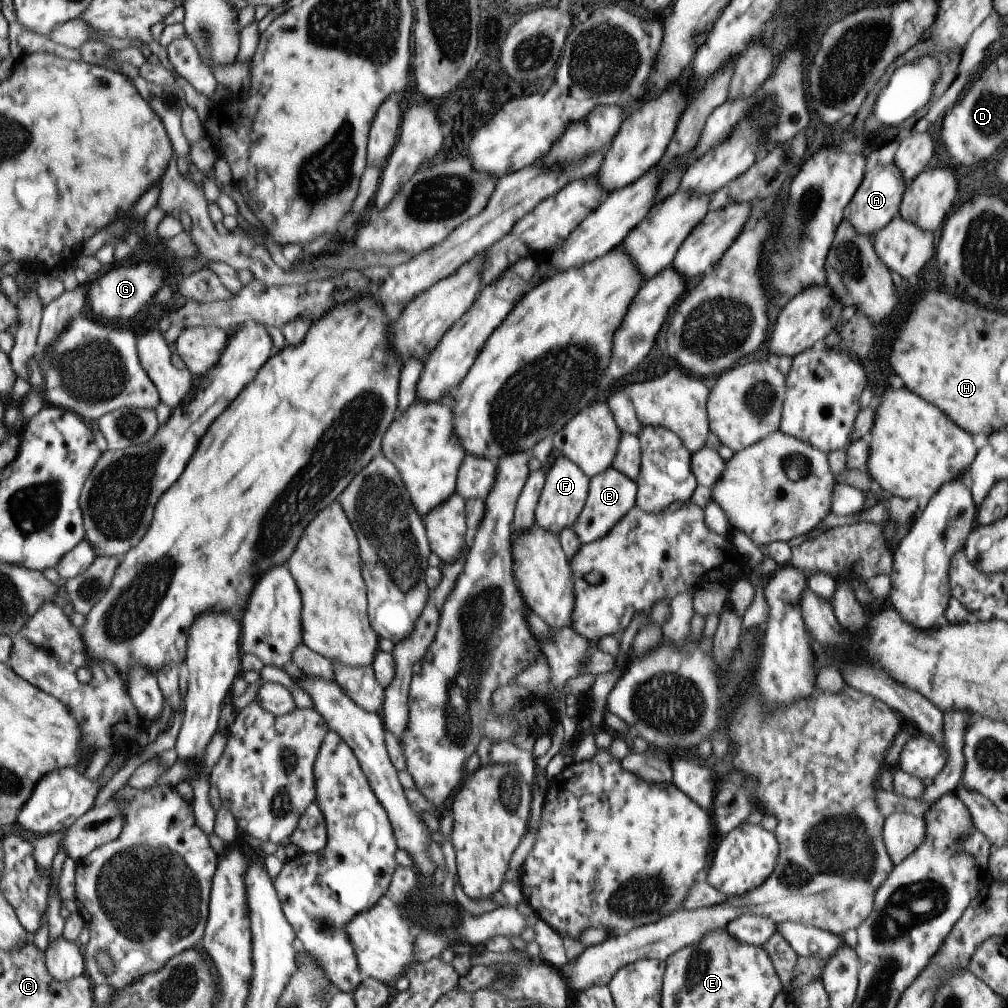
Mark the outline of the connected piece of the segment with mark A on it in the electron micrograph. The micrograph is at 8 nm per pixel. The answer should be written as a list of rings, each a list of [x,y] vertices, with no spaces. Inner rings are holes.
[[[893,162],[887,164],[877,163],[867,168],[863,173],[857,190],[845,210],[845,218],[853,225],[853,228],[867,236],[873,236],[876,230],[885,226],[893,217],[897,216],[899,203],[907,183],[901,176],[898,166]]]

